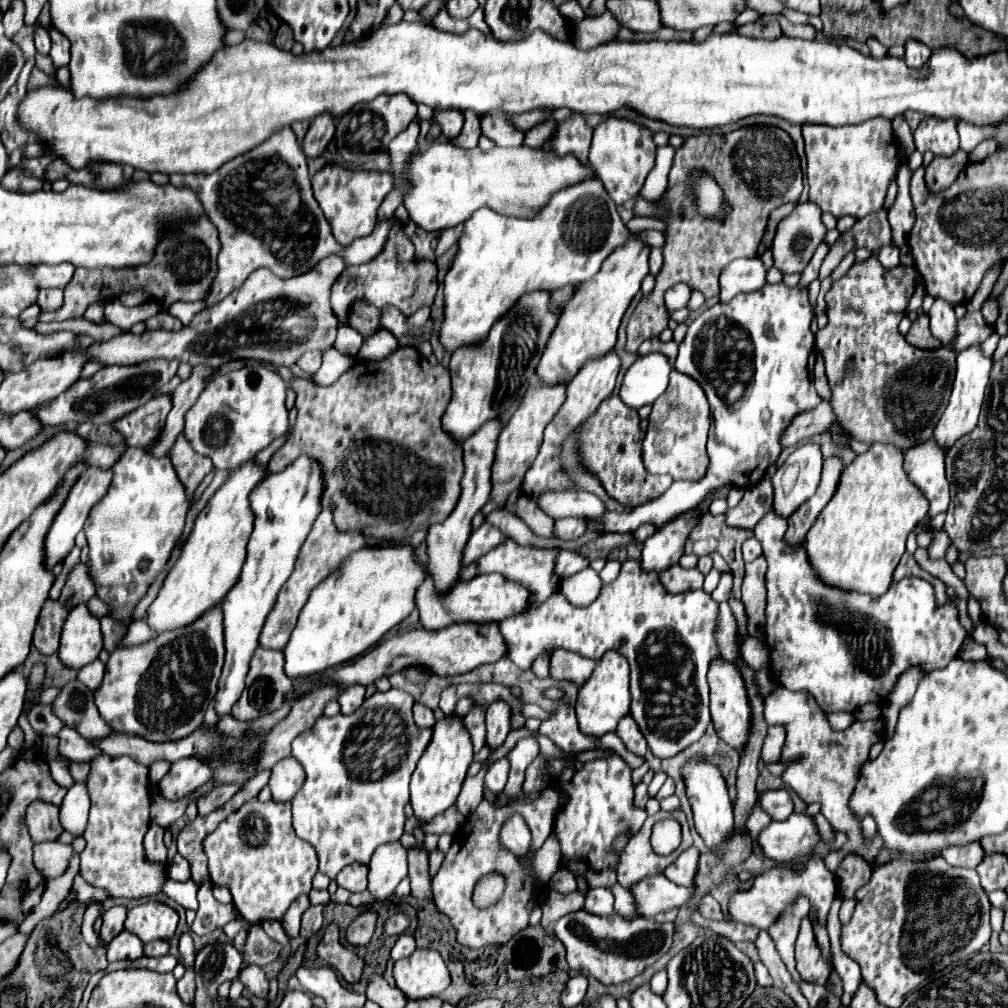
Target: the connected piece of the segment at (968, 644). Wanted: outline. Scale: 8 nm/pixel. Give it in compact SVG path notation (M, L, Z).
M966 638L964 640L964 646L960 650L960 656L964 660L982 660L986 656L986 646L984 644L978 644L974 638Z

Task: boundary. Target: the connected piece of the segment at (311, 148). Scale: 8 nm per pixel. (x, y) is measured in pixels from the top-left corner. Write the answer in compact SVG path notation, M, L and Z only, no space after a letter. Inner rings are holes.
M316 116L302 142L302 150L304 150L306 158L322 156L334 136L334 130L336 128L334 128L332 116Z

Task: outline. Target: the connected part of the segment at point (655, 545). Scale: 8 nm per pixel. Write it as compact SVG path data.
M702 510L686 512L678 516L676 520L668 522L666 526L662 526L662 530L656 530L650 538L646 538L644 548L642 548L640 566L646 572L664 572L672 564L676 564L680 556L684 554L686 538L696 518L700 516L700 512Z

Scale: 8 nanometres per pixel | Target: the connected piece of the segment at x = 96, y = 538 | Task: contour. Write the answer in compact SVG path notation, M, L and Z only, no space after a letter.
M128 446L112 466L112 472L114 476L106 496L92 508L84 526L88 546L90 546L88 572L94 582L96 596L112 608L112 618L122 626L130 626L130 622L134 620L134 610L138 602L146 596L156 576L168 568L172 548L176 546L184 530L190 504L184 492L184 484L180 484L180 478L176 476L176 470L172 468L172 462L168 456L154 458L142 448Z

